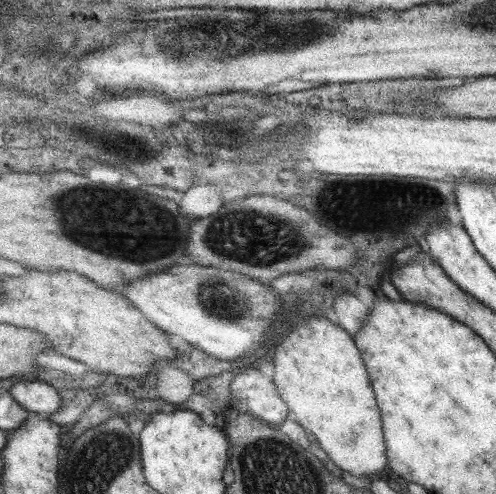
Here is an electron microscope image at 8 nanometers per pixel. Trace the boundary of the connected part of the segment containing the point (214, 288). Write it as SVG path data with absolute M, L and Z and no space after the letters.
M200 264L174 265L168 272L150 274L146 278L129 282L124 289L119 290L142 310L149 321L157 324L168 335L170 345L179 350L198 348L220 360L238 360L264 342L268 328L272 328L280 320L282 312L282 297L272 290L270 283L258 282L251 276L244 276L231 270L202 266Z

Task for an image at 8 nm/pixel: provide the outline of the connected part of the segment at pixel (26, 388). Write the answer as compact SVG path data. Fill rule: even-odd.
M24 380L14 385L12 394L32 413L50 417L63 408L63 396L57 386L41 380Z

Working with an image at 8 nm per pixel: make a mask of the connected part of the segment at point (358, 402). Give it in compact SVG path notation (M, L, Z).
M324 314L310 317L278 342L274 370L274 384L291 417L314 434L340 470L352 476L374 476L384 471L388 458L381 412L353 336L330 323Z

